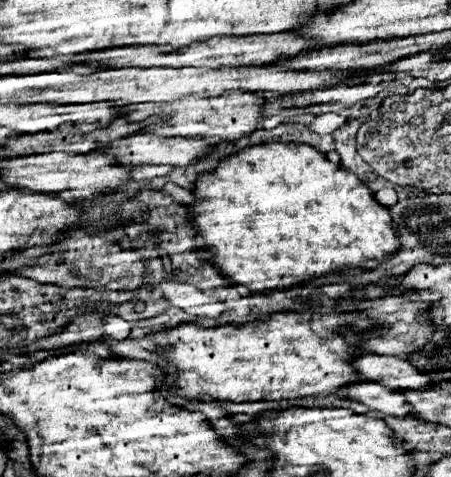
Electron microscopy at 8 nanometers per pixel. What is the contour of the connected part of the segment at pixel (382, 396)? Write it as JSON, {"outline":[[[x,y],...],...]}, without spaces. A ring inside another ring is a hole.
{"outline":[[[357,382],[357,384],[347,384],[337,390],[337,394],[357,400],[365,404],[371,410],[391,414],[391,416],[407,416],[411,414],[411,406],[407,404],[405,396],[399,394],[397,390],[389,390],[377,382]]]}

